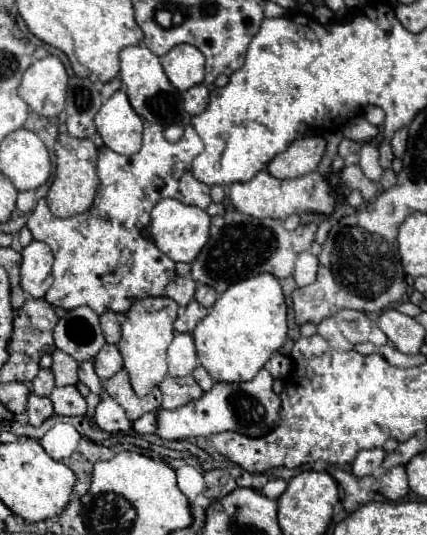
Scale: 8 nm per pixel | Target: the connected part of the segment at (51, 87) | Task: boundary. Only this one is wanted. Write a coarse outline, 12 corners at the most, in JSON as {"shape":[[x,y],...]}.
{"shape":[[35,60],[17,92],[39,116],[63,112],[65,66]]}

